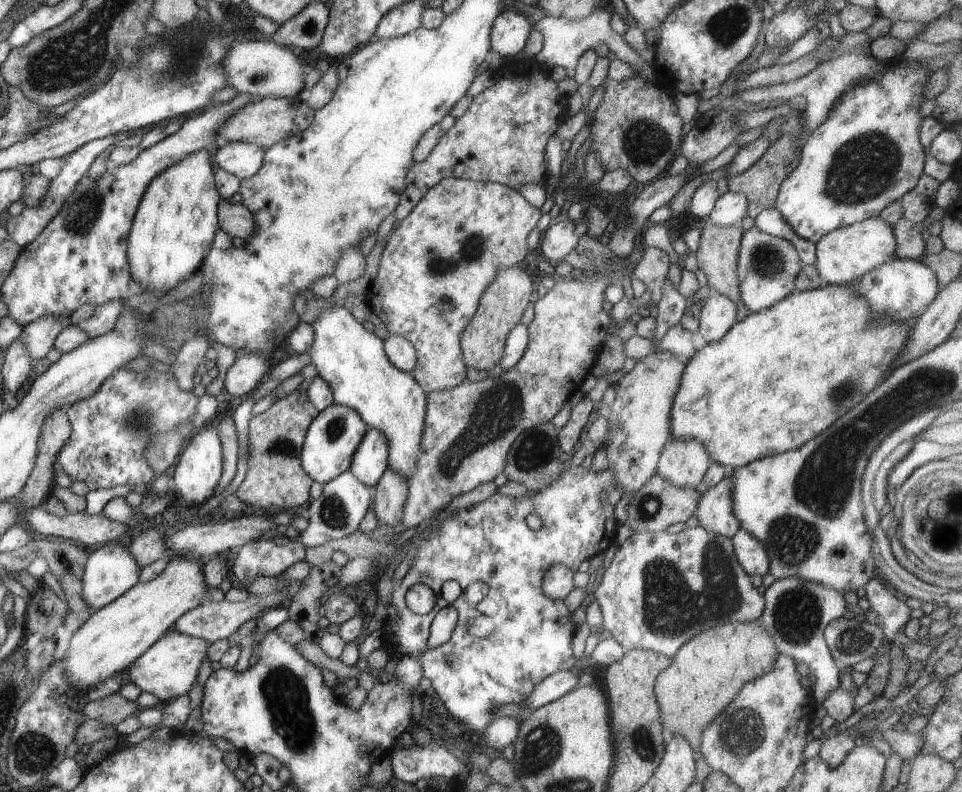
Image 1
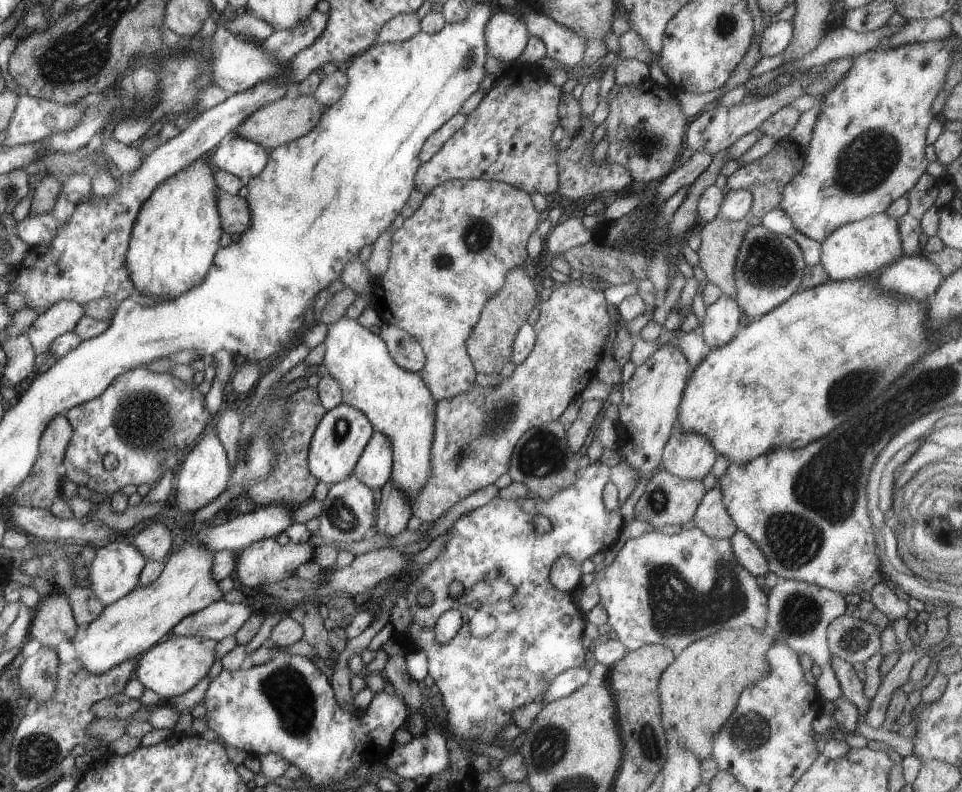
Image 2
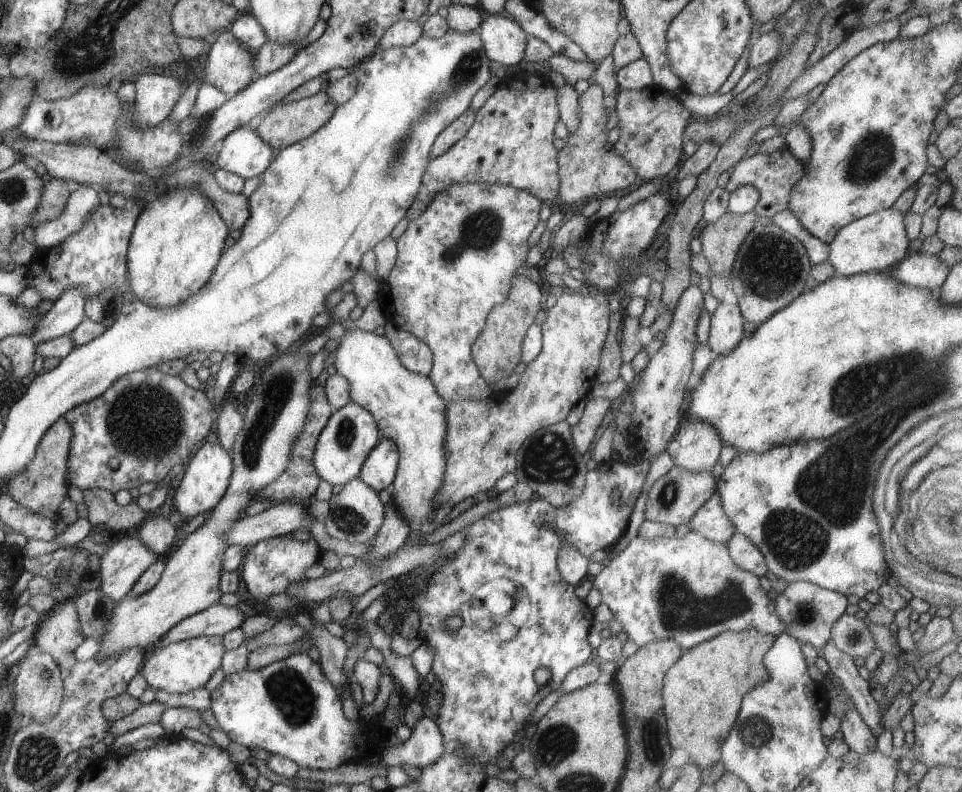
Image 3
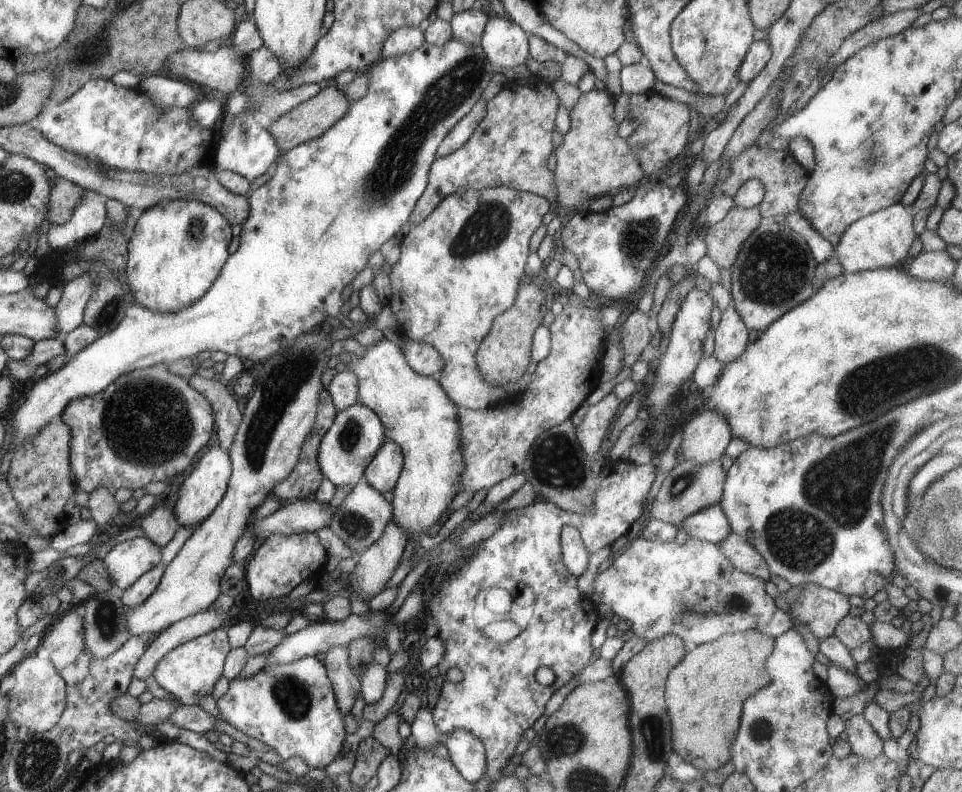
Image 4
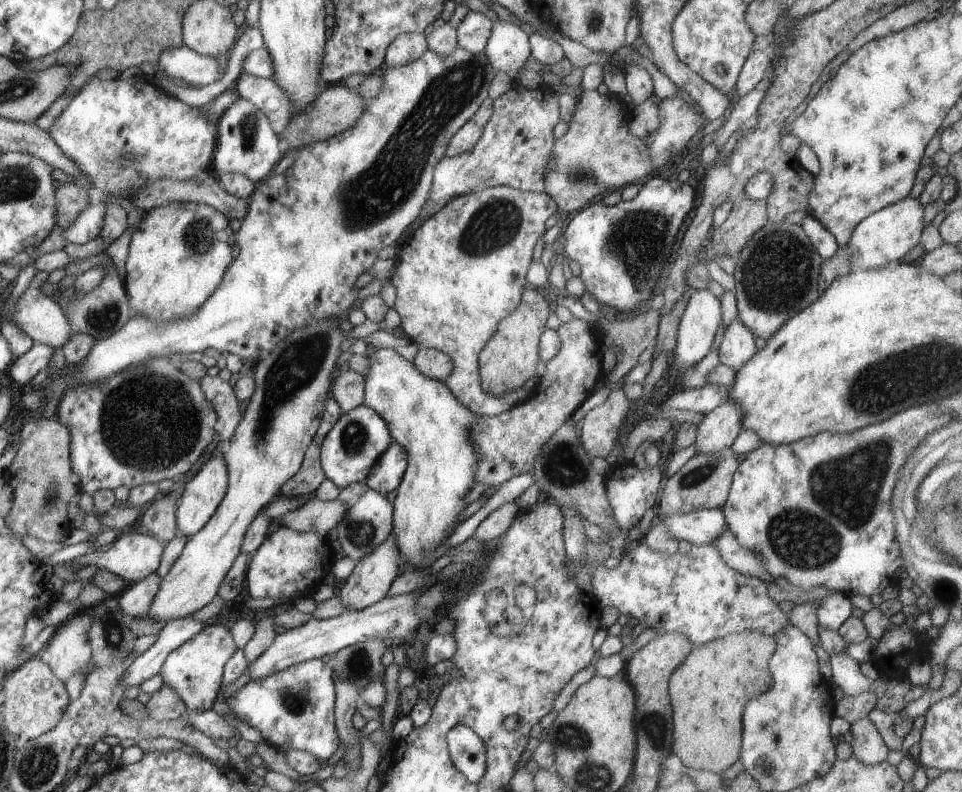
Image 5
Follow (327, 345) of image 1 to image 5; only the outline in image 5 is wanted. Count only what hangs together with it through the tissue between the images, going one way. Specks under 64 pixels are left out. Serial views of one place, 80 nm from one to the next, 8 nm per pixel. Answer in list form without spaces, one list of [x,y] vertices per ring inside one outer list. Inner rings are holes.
[[[376,349],[373,354],[369,356],[369,368],[365,376],[365,399],[363,404],[370,407],[374,412],[377,412],[388,425],[388,430],[392,435],[394,442],[398,443],[407,452],[407,463],[404,476],[396,489],[396,498],[393,503],[393,535],[395,536],[395,543],[399,550],[399,575],[404,573],[401,571],[402,565],[407,565],[409,569],[422,569],[422,562],[424,562],[424,556],[426,553],[432,552],[436,546],[440,546],[448,540],[451,534],[458,528],[458,525],[464,521],[460,520],[460,514],[468,506],[468,503],[464,499],[466,493],[474,487],[475,472],[478,466],[479,456],[475,444],[471,441],[471,426],[477,420],[477,416],[472,411],[469,411],[447,387],[445,382],[431,379],[424,376],[412,362],[404,359],[400,354],[397,354],[392,349]]]

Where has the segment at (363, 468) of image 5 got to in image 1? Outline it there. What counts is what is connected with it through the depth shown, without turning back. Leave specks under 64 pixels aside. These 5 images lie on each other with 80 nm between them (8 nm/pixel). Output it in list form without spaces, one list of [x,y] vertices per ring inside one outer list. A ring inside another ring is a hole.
[[[332,403],[321,411],[310,423],[305,436],[305,444],[301,450],[301,464],[314,481],[329,483],[334,477],[340,476],[351,467],[354,453],[362,442],[369,426],[352,407]]]

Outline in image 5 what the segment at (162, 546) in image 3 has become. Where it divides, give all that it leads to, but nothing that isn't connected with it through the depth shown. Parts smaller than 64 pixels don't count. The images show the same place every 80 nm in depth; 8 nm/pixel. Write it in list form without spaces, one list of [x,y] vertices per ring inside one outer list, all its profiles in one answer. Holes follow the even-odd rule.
[[[169,494],[158,496],[142,510],[137,525],[142,525],[152,536],[164,543],[170,542],[177,536],[176,511],[179,505],[178,498]]]

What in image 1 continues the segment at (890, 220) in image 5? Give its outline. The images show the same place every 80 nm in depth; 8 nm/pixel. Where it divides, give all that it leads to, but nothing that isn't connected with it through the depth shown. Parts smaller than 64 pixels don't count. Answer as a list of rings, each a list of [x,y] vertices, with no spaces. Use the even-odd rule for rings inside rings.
[[[878,217],[837,228],[826,233],[816,244],[816,268],[828,285],[852,285],[864,274],[896,256],[897,242],[893,225]]]

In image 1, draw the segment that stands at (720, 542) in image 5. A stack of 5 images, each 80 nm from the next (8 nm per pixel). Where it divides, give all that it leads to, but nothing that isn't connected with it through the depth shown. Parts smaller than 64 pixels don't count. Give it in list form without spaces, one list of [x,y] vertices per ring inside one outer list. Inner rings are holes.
[[[740,528],[731,541],[739,563],[750,576],[764,576],[769,571],[770,563],[766,549],[755,536]]]

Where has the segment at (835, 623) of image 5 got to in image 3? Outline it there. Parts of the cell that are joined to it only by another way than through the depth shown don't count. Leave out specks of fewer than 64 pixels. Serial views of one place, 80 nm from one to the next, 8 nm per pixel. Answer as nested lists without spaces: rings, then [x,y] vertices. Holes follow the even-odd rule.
[[[796,581],[790,583],[784,592],[778,594],[775,611],[786,625],[784,633],[799,640],[800,644],[808,643],[819,651],[831,640],[833,624],[846,612],[848,604],[846,595],[823,589],[821,586],[806,581]]]

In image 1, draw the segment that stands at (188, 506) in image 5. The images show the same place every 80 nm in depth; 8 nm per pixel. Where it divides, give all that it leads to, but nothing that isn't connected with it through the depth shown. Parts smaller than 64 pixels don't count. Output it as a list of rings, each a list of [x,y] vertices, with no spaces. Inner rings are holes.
[[[201,424],[180,455],[172,480],[174,480],[174,492],[182,498],[184,505],[204,504],[213,496],[214,488],[222,478],[223,448],[221,438],[218,438],[219,434],[214,428]]]

